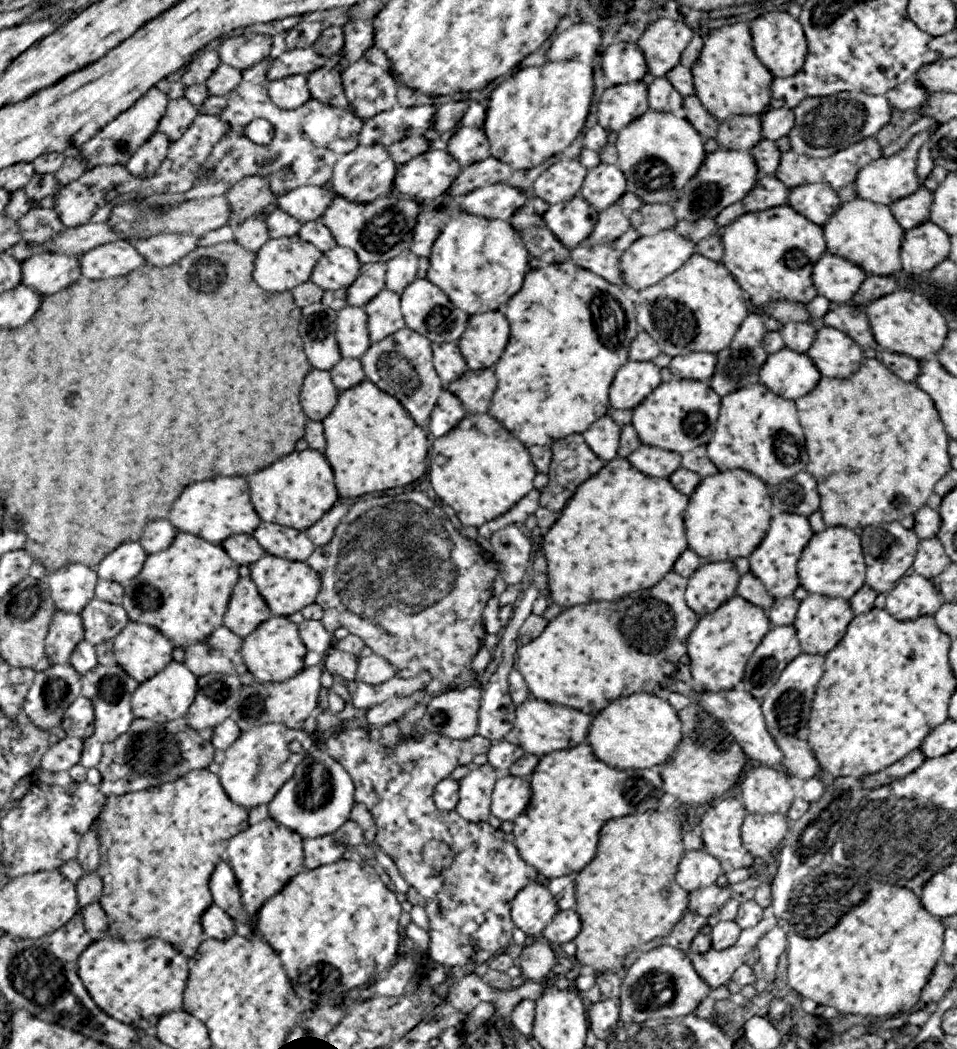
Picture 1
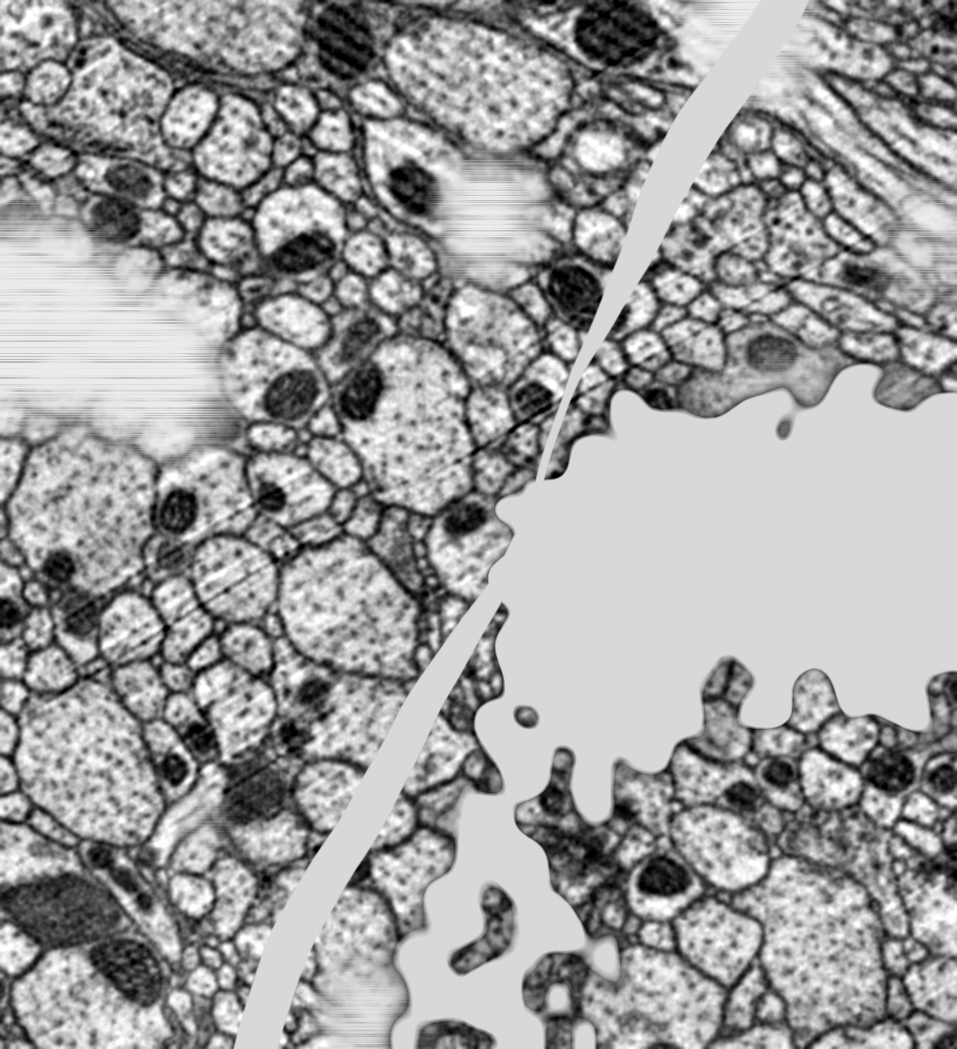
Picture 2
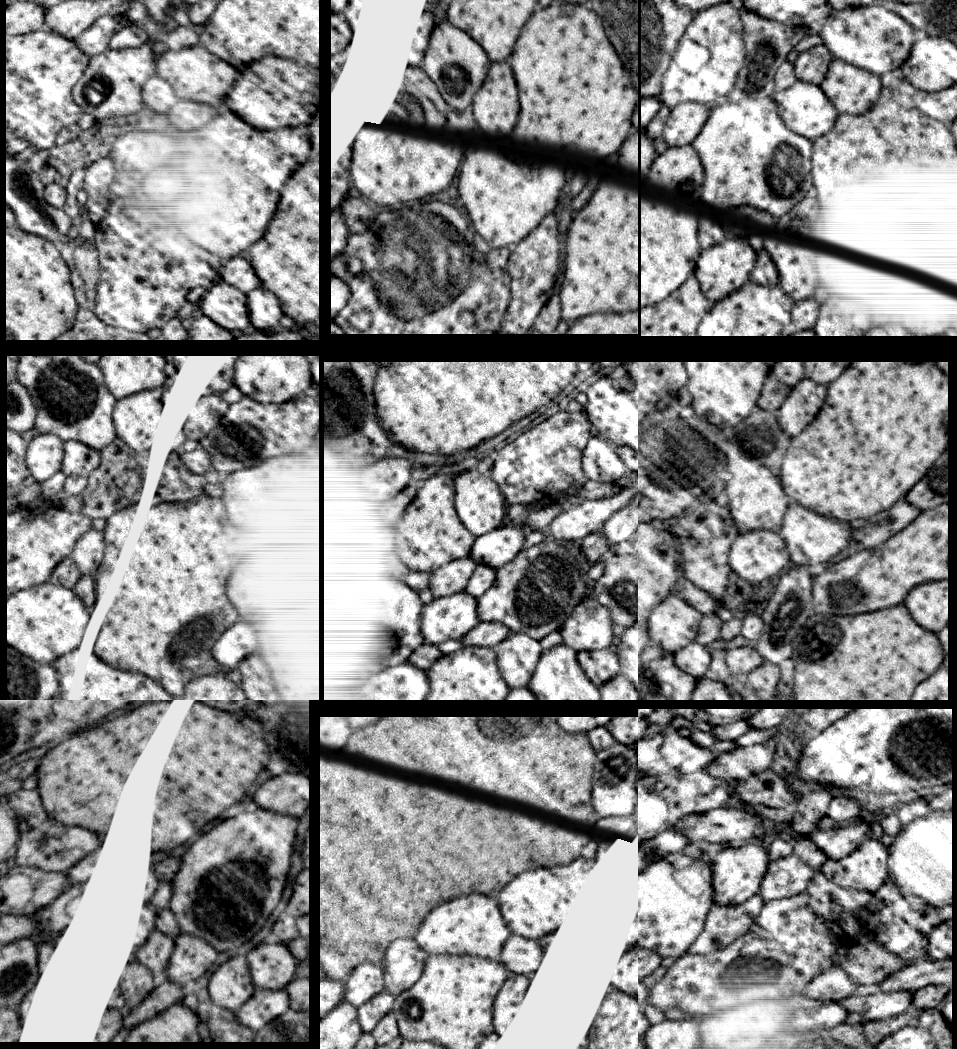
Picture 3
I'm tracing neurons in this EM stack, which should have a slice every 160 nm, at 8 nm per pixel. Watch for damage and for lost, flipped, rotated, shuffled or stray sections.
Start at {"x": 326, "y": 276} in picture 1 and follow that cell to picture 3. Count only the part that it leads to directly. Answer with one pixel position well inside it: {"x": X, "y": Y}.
{"x": 635, "y": 723}

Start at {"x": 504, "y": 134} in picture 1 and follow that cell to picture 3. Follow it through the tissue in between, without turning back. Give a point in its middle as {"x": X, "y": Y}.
{"x": 229, "y": 884}

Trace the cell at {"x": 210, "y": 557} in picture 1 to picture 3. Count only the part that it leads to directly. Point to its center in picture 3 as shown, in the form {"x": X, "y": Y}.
{"x": 455, "y": 1001}

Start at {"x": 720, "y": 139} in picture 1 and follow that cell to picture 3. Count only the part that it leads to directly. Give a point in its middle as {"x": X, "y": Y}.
{"x": 454, "y": 577}

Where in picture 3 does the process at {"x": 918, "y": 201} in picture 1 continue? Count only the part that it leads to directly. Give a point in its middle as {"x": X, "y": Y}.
{"x": 599, "y": 666}

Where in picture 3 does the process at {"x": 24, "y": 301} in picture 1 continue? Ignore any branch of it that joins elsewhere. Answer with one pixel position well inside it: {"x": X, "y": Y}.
{"x": 326, "y": 734}

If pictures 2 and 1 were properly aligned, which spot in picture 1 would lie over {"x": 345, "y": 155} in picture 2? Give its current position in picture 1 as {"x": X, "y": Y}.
{"x": 622, "y": 86}

